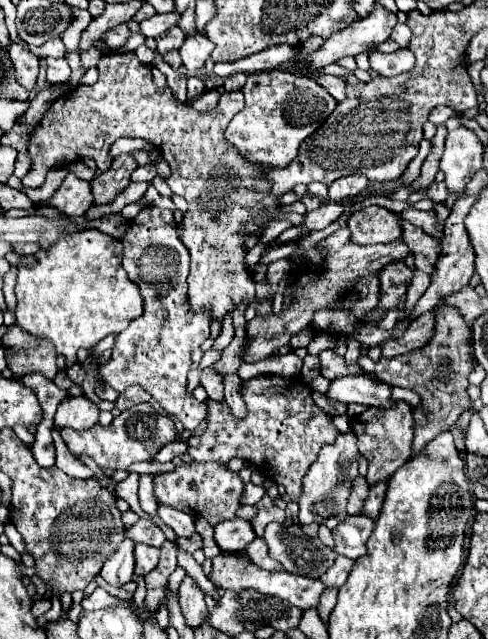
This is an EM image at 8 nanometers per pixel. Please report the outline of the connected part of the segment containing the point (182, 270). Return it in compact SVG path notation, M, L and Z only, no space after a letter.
M144 207L134 221L130 221L128 229L126 229L126 237L122 241L124 245L124 269L128 273L130 279L134 279L134 283L140 287L140 293L144 297L144 313L134 319L128 329L124 329L118 339L116 345L112 349L112 357L98 365L98 375L100 379L114 387L118 393L122 393L126 387L138 383L142 385L160 405L166 413L178 417L182 421L182 425L190 431L194 431L200 421L208 415L208 407L206 403L198 402L186 391L188 387L188 369L190 369L190 353L200 347L208 337L210 337L210 325L212 325L212 317L210 311L204 309L204 313L194 313L190 303L188 303L188 269L190 269L190 255L186 245L180 241L178 233L176 233L176 223L172 219L172 211L162 209L162 207Z

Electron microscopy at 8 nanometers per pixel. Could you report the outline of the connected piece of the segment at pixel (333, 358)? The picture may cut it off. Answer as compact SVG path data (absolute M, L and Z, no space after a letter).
M332 349L322 351L318 357L320 357L320 365L322 365L322 367L320 367L320 373L322 373L322 377L326 377L326 379L344 377L344 375L368 375L366 371L360 369L358 363L348 365L348 363L344 361L344 357L338 357Z

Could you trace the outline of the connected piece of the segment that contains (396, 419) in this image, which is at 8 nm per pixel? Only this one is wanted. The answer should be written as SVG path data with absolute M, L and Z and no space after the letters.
M398 401L396 405L388 409L372 407L364 411L362 415L354 417L350 423L352 423L352 429L356 431L358 447L362 449L362 455L368 461L368 483L370 485L388 479L398 467L402 467L412 457L414 421L412 421L412 409L408 403Z

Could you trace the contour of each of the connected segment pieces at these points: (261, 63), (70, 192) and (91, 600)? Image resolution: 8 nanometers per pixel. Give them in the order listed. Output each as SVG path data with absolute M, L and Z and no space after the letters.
M274 45L262 53L254 53L250 57L244 57L242 61L234 63L216 63L213 72L219 77L228 77L235 73L262 73L262 71L272 71L284 65L286 61L292 59L292 55L298 53L298 49L290 49L290 45Z
M74 173L66 175L62 187L50 199L52 207L58 207L60 211L74 215L74 217L82 217L90 209L92 203L94 203L94 199L92 199L90 181L84 181L84 179L76 177Z
M96 587L96 591L92 595L86 595L82 599L82 607L84 609L102 609L102 607L108 607L108 605L118 605L118 603L124 603L116 597L112 597L108 591L104 591L102 587Z

